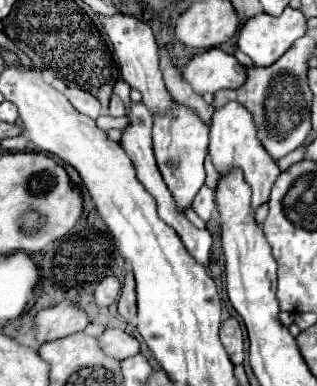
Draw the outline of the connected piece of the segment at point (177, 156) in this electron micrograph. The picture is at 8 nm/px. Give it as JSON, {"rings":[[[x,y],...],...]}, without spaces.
{"rings":[[[174,104],[170,112],[164,116],[154,118],[152,128],[152,142],[154,142],[154,156],[160,168],[160,174],[176,198],[178,210],[184,212],[192,206],[194,194],[204,184],[206,172],[204,172],[204,158],[208,152],[208,128],[190,112],[190,108],[182,108],[180,104]]]}

